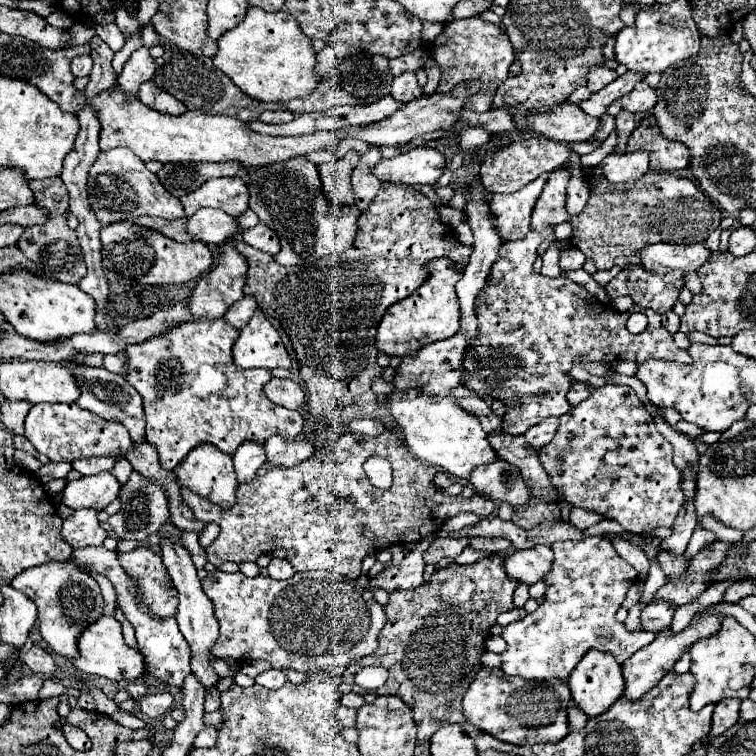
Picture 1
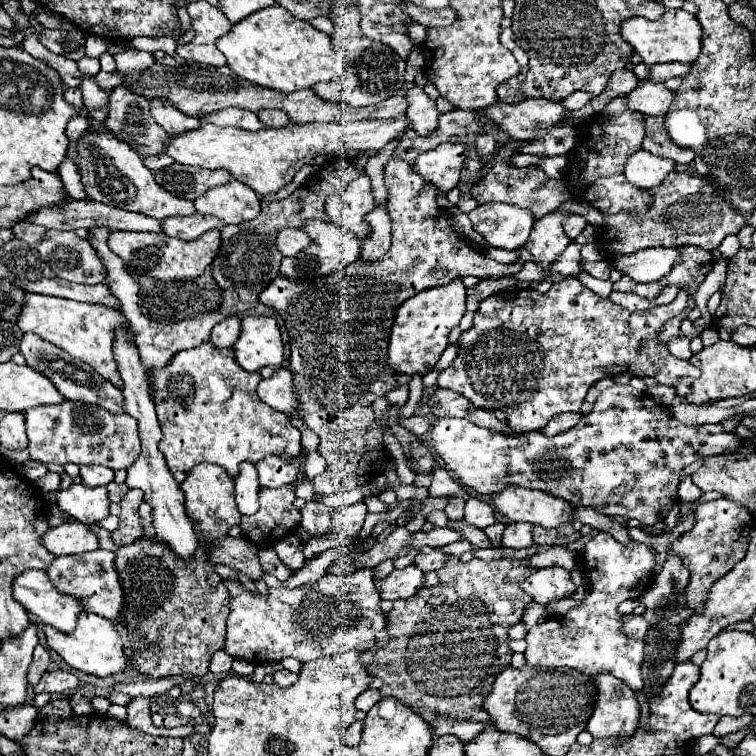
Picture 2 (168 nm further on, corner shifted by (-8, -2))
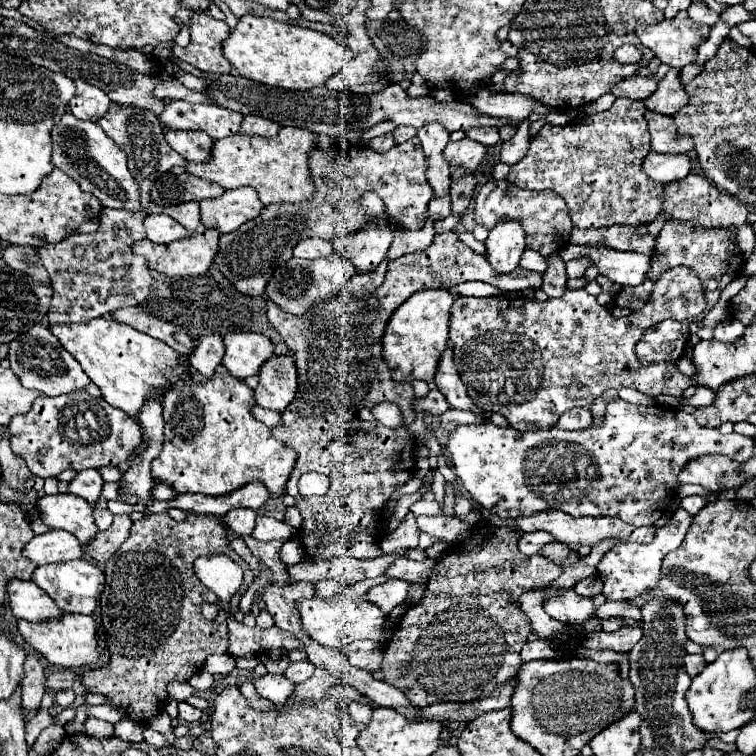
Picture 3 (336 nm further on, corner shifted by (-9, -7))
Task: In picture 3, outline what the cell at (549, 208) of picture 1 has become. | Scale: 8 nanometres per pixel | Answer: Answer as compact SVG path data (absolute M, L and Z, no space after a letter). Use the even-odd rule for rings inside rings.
M554 253L548 257L548 269L544 271L544 281L542 281L542 291L554 299L554 297L562 297L566 291L566 269L564 269L564 261Z

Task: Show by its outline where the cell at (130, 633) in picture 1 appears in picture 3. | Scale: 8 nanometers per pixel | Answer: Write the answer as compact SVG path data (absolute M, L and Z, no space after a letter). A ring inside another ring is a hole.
M120 719L120 721L114 725L114 729L116 729L116 737L118 737L118 739L130 741L130 743L140 743L146 725L144 725L144 723L134 723L134 721L130 721L130 719Z

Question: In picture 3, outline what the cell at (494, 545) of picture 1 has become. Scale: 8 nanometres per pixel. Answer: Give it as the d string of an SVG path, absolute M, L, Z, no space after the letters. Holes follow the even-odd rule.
M534 531L534 533L522 533L520 535L520 541L518 541L518 549L524 553L524 555L534 555L538 553L544 545L556 541L550 533L546 531Z

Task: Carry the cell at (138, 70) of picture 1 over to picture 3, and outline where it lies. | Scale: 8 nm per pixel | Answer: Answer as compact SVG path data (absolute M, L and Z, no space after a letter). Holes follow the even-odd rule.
M110 107L106 119L100 119L98 125L104 129L104 133L118 145L118 149L126 155L128 159L128 169L134 177L134 181L138 183L138 191L140 191L140 201L142 207L148 207L150 203L150 187L154 185L154 181L164 175L166 171L170 171L174 165L186 167L186 159L182 159L182 155L178 155L164 139L164 131L162 125L158 123L158 117L152 111L140 109L140 107Z

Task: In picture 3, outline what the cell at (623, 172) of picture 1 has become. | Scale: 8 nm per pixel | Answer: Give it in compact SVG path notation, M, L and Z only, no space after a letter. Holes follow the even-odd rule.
M648 153L648 157L642 163L642 169L646 169L646 175L650 175L654 181L670 183L686 177L692 171L690 155L686 153Z

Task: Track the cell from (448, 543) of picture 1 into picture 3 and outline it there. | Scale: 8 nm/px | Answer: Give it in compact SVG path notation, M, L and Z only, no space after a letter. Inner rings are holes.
M398 557L390 569L386 571L386 577L390 579L402 579L408 583L426 583L430 577L430 571L434 567L432 559L424 561L410 561L406 557Z

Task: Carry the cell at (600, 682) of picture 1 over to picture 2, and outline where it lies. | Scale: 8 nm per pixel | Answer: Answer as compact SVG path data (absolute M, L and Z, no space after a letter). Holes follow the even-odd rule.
M609 672L593 676L597 702L587 722L593 738L627 738L639 724L639 702L635 692Z

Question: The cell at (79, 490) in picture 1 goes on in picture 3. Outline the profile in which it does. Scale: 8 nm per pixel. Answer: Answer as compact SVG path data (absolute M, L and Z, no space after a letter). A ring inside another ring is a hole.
M70 493L44 495L36 501L40 521L50 529L70 531L82 545L98 533L92 517L92 505Z

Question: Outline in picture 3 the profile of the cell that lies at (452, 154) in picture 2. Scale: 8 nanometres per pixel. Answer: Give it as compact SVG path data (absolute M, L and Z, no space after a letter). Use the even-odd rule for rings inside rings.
M464 137L462 141L456 141L456 143L448 143L446 149L444 149L444 157L452 163L460 163L464 169L468 169L470 173L476 171L476 167L482 163L482 159L486 157L488 153L488 147L478 143L478 141L472 141L468 137Z

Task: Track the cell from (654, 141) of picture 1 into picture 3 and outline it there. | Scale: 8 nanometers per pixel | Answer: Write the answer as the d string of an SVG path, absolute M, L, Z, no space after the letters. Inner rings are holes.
M646 111L644 119L652 135L652 151L656 153L688 153L694 145L688 135L678 135L676 123L672 117L662 113Z

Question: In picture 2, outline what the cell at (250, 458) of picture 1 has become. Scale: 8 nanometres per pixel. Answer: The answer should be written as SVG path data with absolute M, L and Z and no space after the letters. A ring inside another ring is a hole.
M241 462L241 472L235 478L235 502L241 514L255 514L259 510L259 478L251 462Z

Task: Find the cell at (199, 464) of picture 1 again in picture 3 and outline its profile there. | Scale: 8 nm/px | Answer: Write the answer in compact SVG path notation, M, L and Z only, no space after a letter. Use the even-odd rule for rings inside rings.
M146 515L140 521L132 523L130 537L126 543L108 559L104 567L106 583L104 591L100 595L100 615L102 615L102 629L106 635L106 647L110 653L110 661L104 667L88 669L80 673L80 683L90 693L100 693L108 701L108 705L126 707L126 719L148 723L152 717L164 711L164 705L168 703L166 697L166 685L170 681L188 681L192 675L202 671L202 665L208 655L212 653L226 653L228 649L228 617L238 611L238 603L250 583L254 581L254 573L248 567L248 563L232 551L232 547L226 541L226 527L214 519L214 515L188 515L184 523L176 523L174 519L162 515ZM224 553L230 559L234 559L242 571L244 571L244 583L242 587L232 595L228 605L222 605L218 611L218 619L214 623L206 623L198 615L198 607L202 603L220 603L218 595L206 585L200 583L200 579L194 573L194 559L200 555L216 555Z

